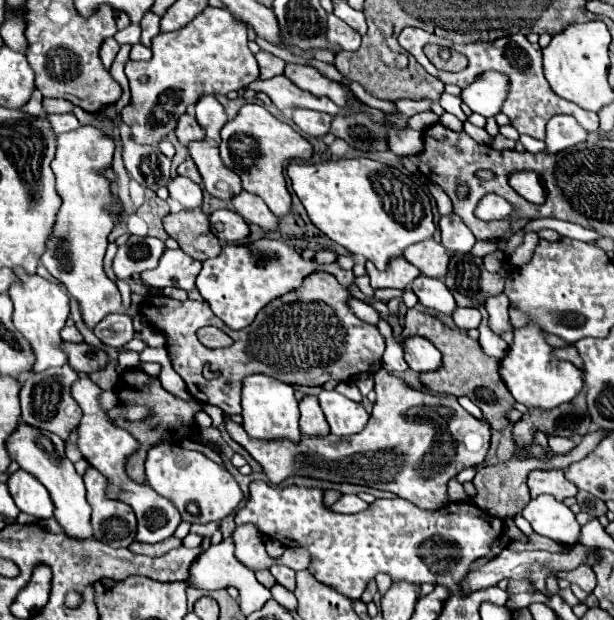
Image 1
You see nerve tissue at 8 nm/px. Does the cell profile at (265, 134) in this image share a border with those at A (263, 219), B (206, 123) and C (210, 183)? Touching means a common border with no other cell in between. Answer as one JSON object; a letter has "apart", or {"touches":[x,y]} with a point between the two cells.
{"A":{"touches":[263,201]},"B":{"touches":[220,132]},"C":{"touches":[229,168]}}

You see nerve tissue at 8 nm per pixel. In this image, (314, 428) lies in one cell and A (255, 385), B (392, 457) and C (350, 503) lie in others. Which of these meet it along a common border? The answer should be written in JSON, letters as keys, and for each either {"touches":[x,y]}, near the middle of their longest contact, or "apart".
{"A":{"touches":[298,419]},"B":{"touches":[316,436]},"C":"apart"}

